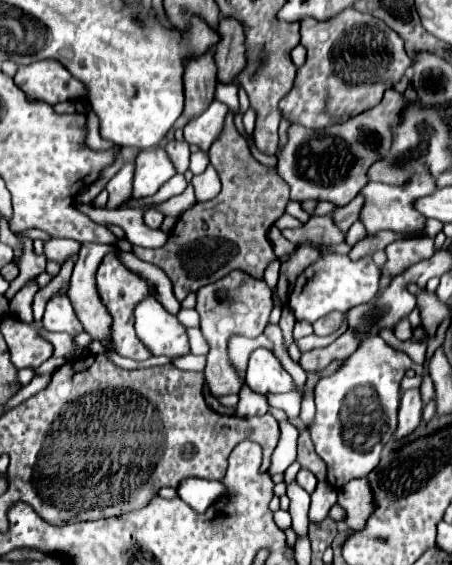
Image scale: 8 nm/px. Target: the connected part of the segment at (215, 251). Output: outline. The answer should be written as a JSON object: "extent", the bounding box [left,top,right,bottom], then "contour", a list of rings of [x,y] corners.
{"extent":[133,111,289,301],"contour":[[[227,111],[221,135],[209,149],[209,159],[221,175],[221,193],[205,203],[197,203],[187,209],[175,223],[169,239],[159,249],[145,249],[133,245],[133,253],[153,265],[159,265],[173,281],[173,293],[183,301],[189,293],[225,277],[233,269],[243,269],[253,277],[263,277],[263,271],[271,259],[275,259],[273,247],[267,239],[269,227],[285,213],[289,201],[287,183],[277,171],[267,171],[259,165],[233,125],[233,111]]]}

